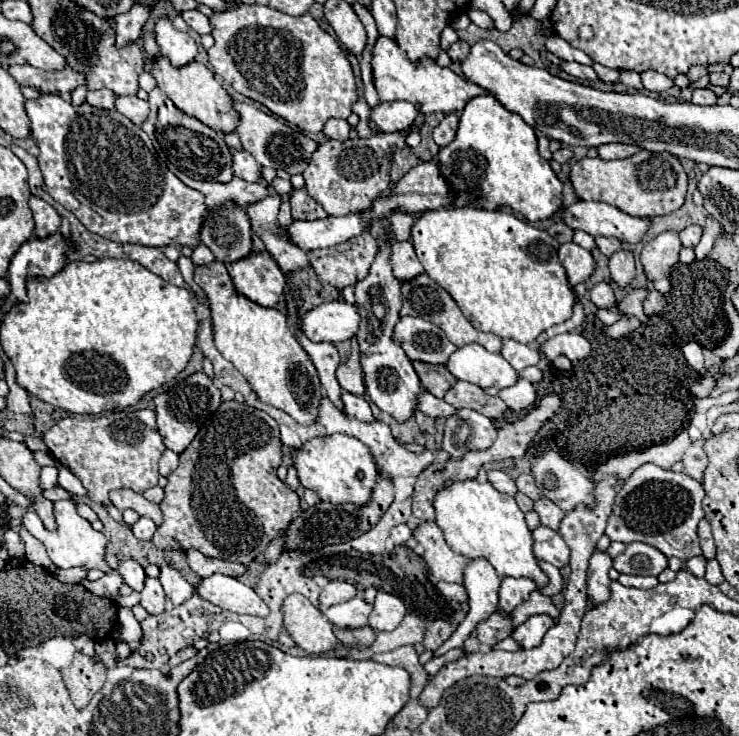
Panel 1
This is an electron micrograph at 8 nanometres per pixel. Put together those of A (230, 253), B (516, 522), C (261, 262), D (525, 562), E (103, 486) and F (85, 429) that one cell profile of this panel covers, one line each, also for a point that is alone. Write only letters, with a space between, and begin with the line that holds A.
A
B D
C
E F

